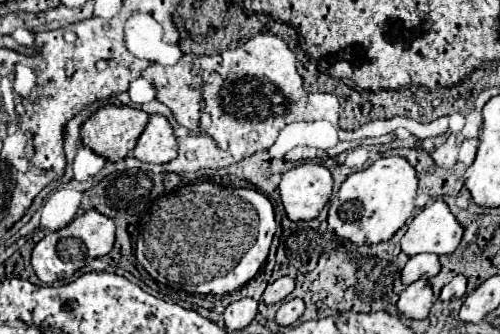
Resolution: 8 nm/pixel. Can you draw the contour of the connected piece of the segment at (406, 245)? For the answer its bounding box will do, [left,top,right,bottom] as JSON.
[401,199,461,257]

